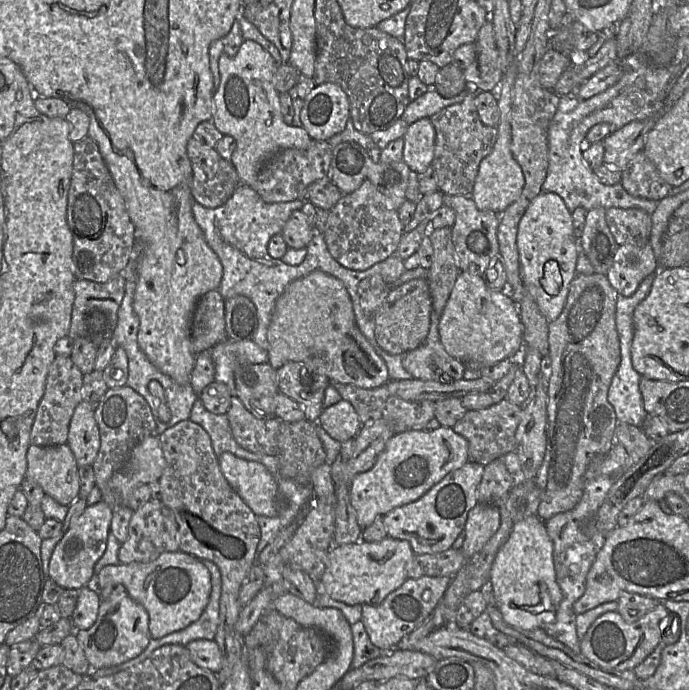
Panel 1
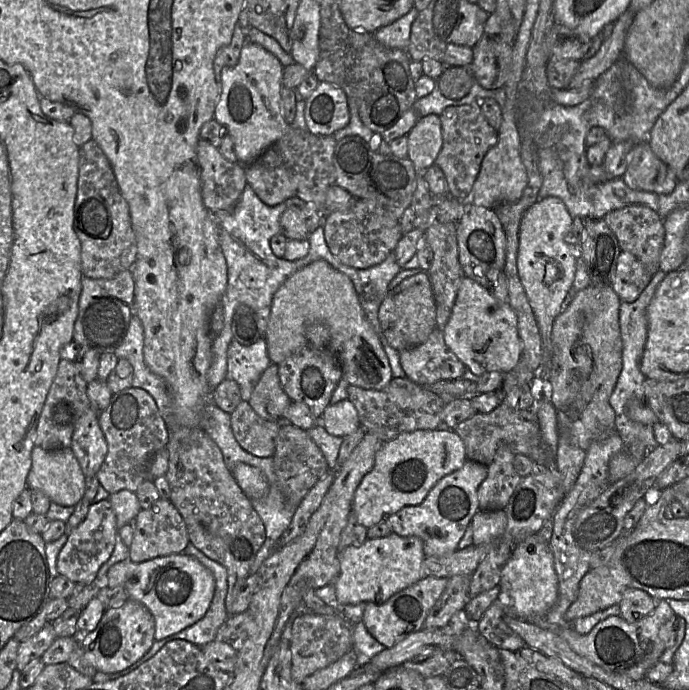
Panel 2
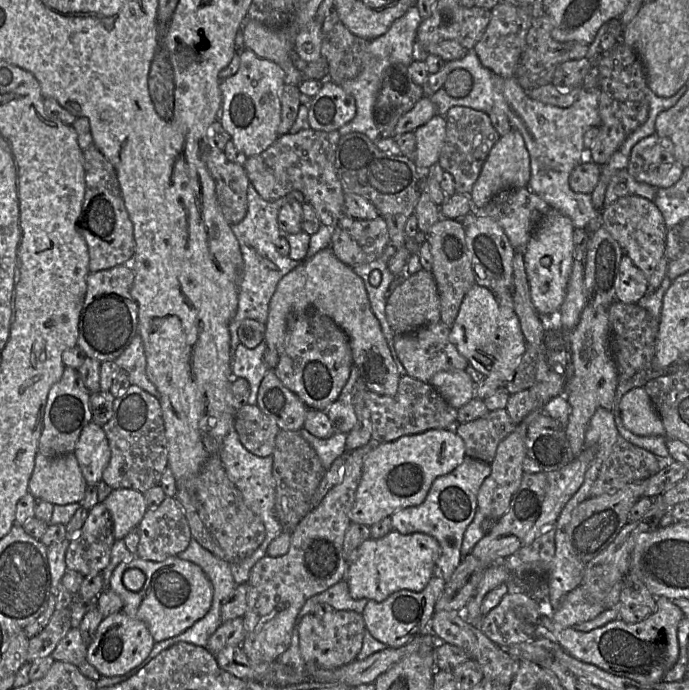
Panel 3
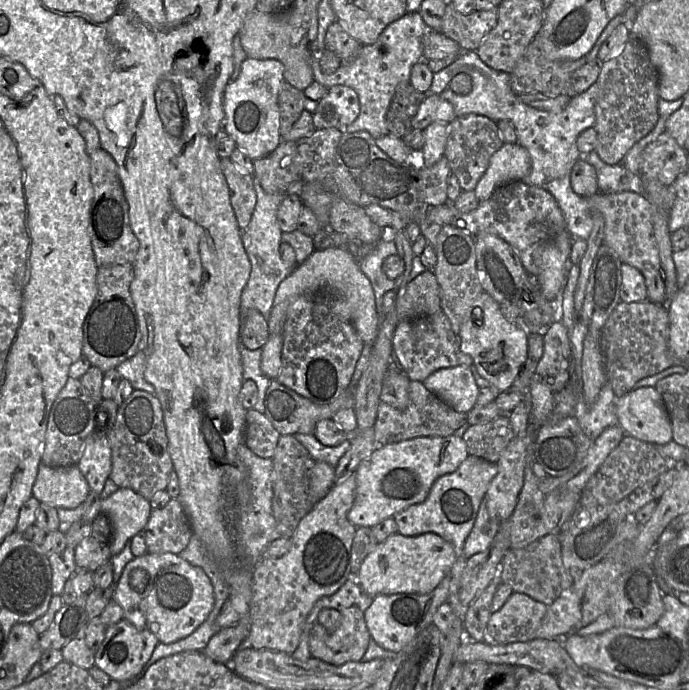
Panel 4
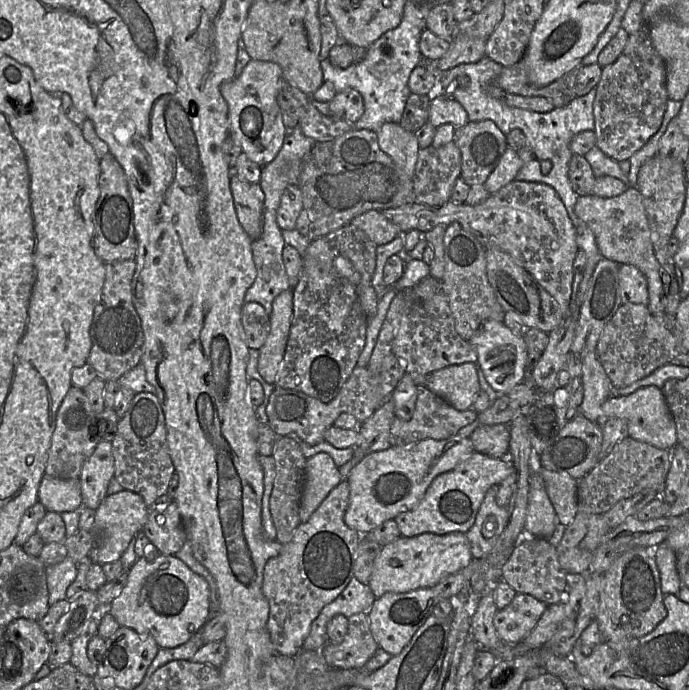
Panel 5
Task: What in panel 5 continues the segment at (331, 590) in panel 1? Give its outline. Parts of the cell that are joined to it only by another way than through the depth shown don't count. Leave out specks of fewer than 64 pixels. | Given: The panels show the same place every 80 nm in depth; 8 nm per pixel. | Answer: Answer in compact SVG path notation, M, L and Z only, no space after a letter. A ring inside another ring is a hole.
M454 532L446 535L421 534L415 537L400 536L382 547L374 562L369 586L376 598L388 592L410 592L432 587L447 576L468 567L473 561L466 534Z

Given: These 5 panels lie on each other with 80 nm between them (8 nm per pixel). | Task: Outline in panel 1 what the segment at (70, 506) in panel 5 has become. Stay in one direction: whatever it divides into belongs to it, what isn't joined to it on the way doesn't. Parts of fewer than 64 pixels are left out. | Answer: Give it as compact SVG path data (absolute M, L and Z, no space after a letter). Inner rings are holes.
M67 443L53 446L30 444L26 459L26 477L37 482L46 495L66 506L79 496L79 467Z

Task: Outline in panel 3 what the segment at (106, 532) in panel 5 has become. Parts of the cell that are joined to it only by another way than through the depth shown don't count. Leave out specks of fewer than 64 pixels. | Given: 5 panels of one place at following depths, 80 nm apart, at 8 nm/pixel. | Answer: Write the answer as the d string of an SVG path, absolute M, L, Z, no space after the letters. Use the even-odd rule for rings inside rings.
M133 489L113 490L102 503L110 512L115 541L135 530L148 509L144 495Z

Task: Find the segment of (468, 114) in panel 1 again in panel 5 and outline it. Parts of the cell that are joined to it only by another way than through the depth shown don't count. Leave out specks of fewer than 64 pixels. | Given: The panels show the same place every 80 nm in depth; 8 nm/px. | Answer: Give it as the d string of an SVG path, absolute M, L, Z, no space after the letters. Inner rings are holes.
M491 120L469 121L455 129L453 142L461 152L461 175L470 187L483 185L507 149L506 136Z

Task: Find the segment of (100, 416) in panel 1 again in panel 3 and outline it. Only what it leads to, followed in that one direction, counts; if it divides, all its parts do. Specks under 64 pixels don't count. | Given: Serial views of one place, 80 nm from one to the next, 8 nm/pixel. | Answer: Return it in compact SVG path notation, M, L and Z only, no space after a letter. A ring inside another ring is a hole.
M131 384L121 396L114 399L111 418L102 429L111 452L102 482L113 490L133 489L142 494L160 485L162 474L168 468L168 451L158 398Z

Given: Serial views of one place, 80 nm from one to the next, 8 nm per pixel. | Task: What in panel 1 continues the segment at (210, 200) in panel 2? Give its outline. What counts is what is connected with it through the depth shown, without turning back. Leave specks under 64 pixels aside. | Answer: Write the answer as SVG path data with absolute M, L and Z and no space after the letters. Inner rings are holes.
M194 138L187 143L187 154L192 166L194 200L207 208L225 204L240 185L231 161L225 160L215 148L202 145Z

